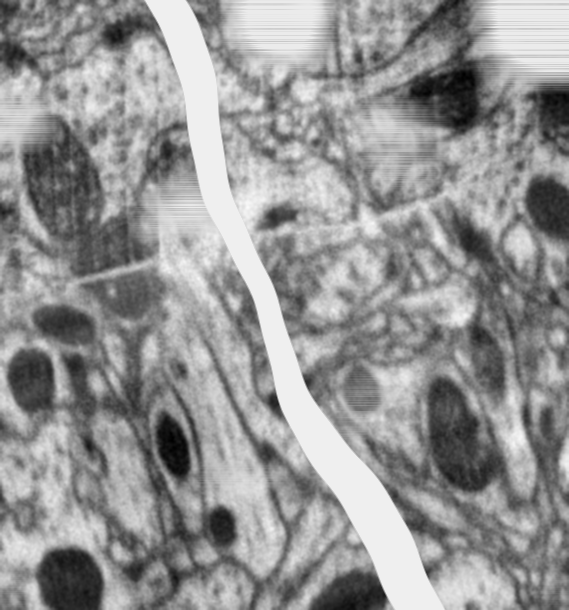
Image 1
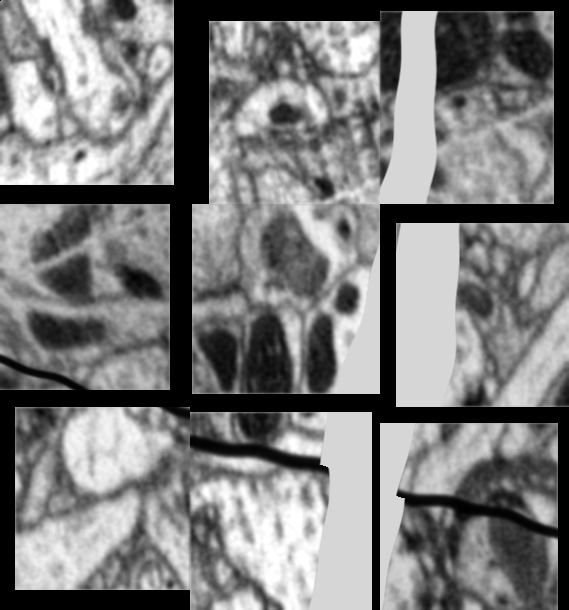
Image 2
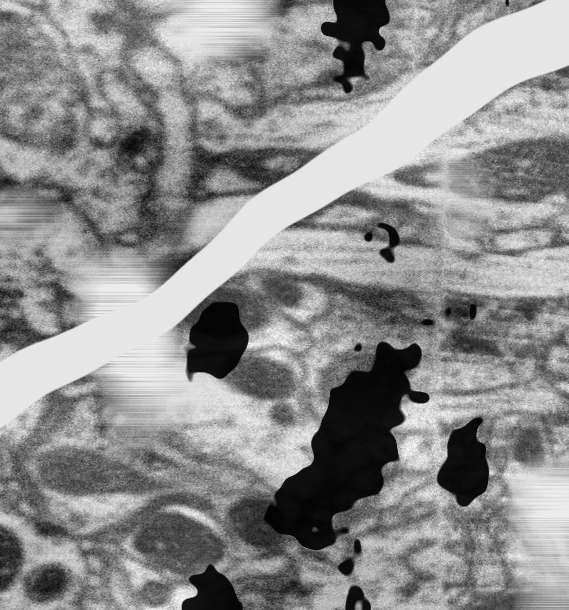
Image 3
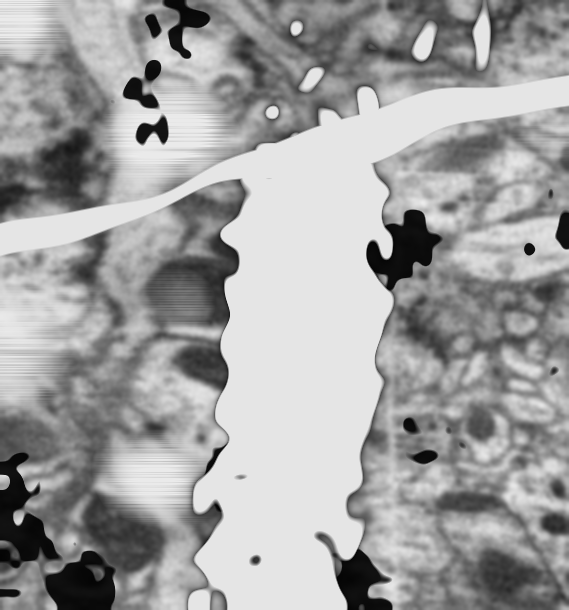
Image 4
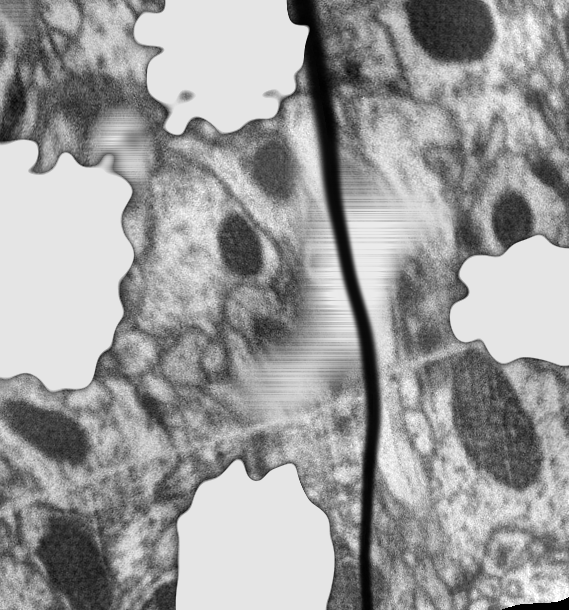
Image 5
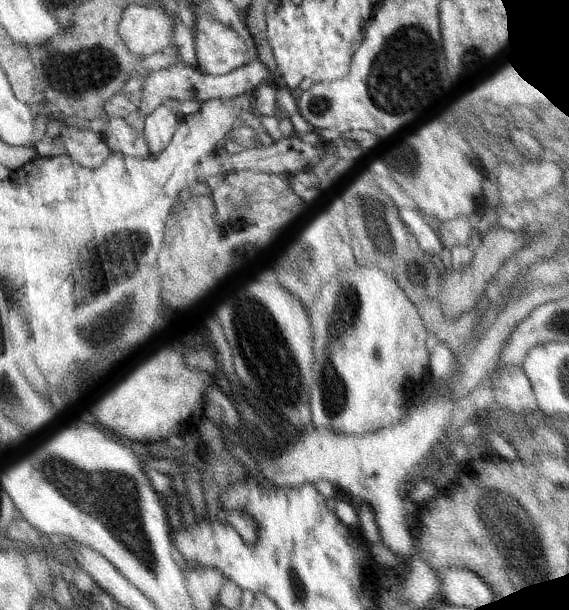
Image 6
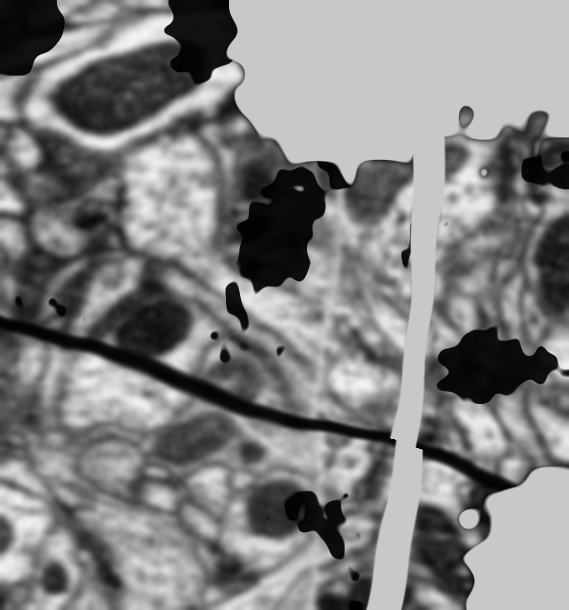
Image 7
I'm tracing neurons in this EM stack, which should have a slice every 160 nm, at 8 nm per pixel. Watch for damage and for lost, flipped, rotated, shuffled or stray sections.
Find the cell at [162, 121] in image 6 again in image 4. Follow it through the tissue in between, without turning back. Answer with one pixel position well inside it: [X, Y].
[519, 324]

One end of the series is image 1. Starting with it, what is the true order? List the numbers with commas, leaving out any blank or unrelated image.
1, 5, 3, 4, 2, 6, 7

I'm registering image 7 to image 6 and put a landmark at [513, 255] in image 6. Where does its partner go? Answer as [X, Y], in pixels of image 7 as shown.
[158, 542]

